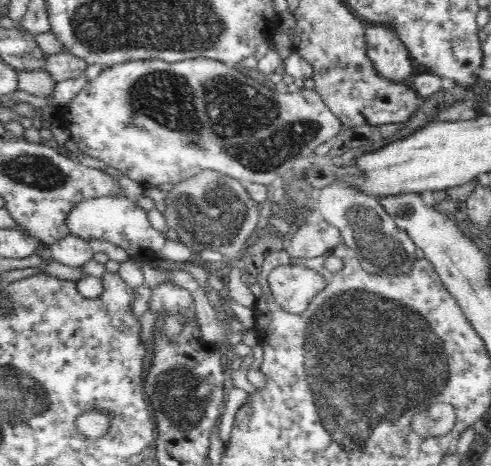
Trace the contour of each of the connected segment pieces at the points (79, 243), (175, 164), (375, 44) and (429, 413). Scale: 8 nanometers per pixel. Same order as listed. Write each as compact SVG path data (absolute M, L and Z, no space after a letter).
M68 234L48 246L51 256L66 266L76 268L93 259L90 243L83 238Z
M202 57L178 62L150 59L131 60L122 64L115 64L110 68L103 69L95 79L86 82L84 88L72 98L68 106L64 106L61 113L62 122L65 122L70 131L70 138L78 145L80 151L103 160L105 164L120 170L122 175L126 175L146 187L156 187L158 184L164 183L174 184L193 177L206 169L218 171L223 175L238 179L242 183L250 181L270 186L274 178L278 178L278 176L288 178L293 172L294 162L298 158L308 157L317 146L324 144L324 142L330 142L344 128L340 119L334 116L334 113L326 106L315 89L300 88L294 93L280 93L275 91L271 85L263 85L261 81L253 80L240 67L231 67L222 61Z
M368 24L365 35L367 55L380 76L394 83L404 83L412 79L414 60L396 31L382 24Z
M438 403L416 413L411 420L410 428L426 438L441 437L450 432L456 420L456 413L452 405Z

